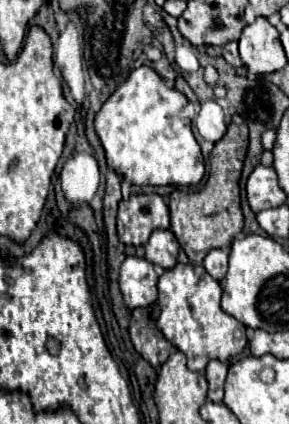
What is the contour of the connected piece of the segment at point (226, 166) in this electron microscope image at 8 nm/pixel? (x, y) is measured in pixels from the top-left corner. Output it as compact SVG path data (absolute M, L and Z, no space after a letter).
M240 115L232 117L226 135L214 145L210 153L210 177L202 191L178 191L170 195L170 231L176 235L180 247L188 255L190 263L202 263L206 251L230 247L234 235L242 231L244 217L240 209L238 179L248 149L248 127Z

